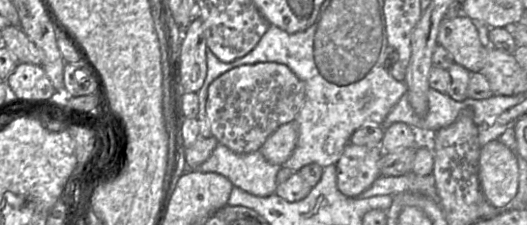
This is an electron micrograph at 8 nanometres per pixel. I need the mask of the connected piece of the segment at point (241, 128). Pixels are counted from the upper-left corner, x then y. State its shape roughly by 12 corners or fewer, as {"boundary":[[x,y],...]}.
{"boundary":[[284,64],[233,68],[208,88],[212,136],[258,151],[296,119],[303,82]]}

